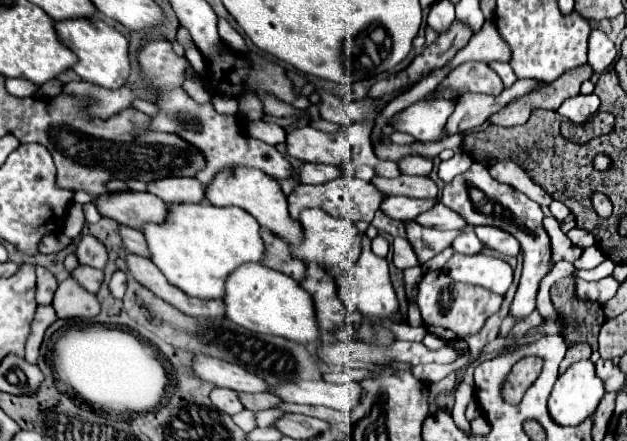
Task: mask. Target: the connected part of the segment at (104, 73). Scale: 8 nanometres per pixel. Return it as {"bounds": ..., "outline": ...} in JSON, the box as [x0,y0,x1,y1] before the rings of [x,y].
{"bounds":[55,16,131,90],"outline":[[[99,16],[91,18],[71,18],[71,20],[59,20],[55,22],[55,32],[69,50],[73,50],[79,58],[79,62],[73,66],[73,70],[91,84],[117,90],[125,84],[131,64],[129,64],[129,54],[127,54],[127,38],[117,32],[113,26],[107,26],[101,22]]]}

